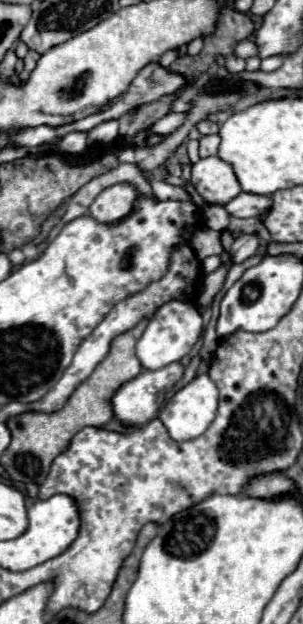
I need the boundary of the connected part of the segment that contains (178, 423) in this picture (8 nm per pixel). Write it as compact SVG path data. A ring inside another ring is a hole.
M198 375L192 383L188 383L184 389L180 389L172 397L172 401L168 401L164 405L164 409L160 411L158 419L166 425L170 437L174 441L188 441L188 439L196 439L198 435L202 435L208 429L208 425L216 417L216 409L218 409L216 385L212 383L212 379L208 375Z

